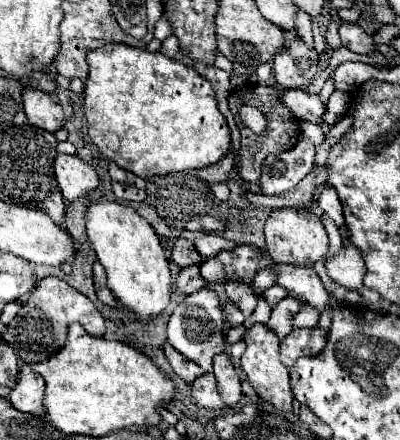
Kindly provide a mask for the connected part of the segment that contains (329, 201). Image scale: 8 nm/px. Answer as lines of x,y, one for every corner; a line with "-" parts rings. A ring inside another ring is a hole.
332,187
318,197
318,203
320,203
320,209
322,209
326,215
330,215
330,219
332,219
340,229
346,229
346,225
344,225
344,215
342,215
342,205
340,205
338,195
336,195
336,191
334,191

